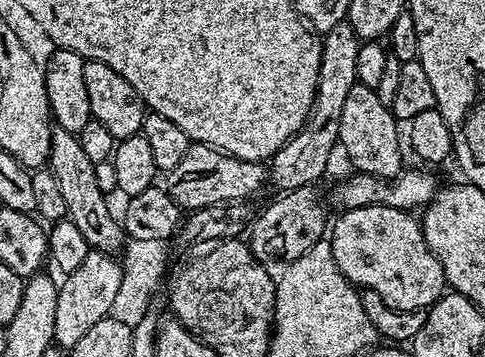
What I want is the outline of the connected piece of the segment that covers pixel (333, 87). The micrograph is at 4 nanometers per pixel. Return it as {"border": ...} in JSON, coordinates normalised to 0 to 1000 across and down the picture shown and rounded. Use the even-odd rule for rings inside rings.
{"border":[[[718,59],[701,70],[685,70],[685,81],[670,87],[662,112],[660,216],[652,221],[652,272],[643,283],[643,305],[635,317],[627,350],[600,389],[592,389],[590,403],[569,426],[553,457],[555,510],[567,513],[575,524],[571,532],[581,541],[654,515],[654,501],[670,485],[672,465],[680,457],[680,431],[687,429],[689,412],[693,423],[699,409],[697,375],[701,373],[701,325],[709,305],[709,283],[718,275],[718,258],[726,252],[726,238],[738,230],[734,160],[742,146],[748,112],[740,109],[734,81],[726,81],[726,70]]]}

